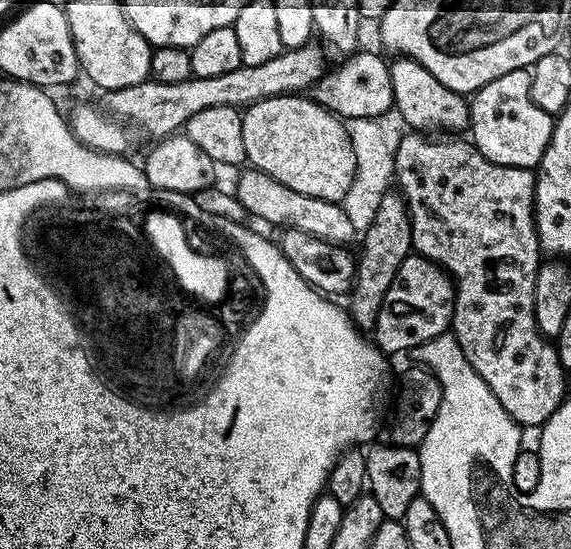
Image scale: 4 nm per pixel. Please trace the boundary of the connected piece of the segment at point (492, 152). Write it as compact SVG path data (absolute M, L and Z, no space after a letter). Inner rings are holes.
M529 69L513 70L474 91L469 99L469 137L489 162L505 166L537 167L554 131L554 118L530 95ZM474 137L474 138L473 138Z

